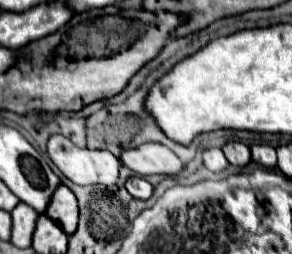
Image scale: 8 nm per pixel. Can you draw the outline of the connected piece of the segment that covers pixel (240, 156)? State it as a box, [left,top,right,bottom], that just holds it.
[222,141,250,165]

